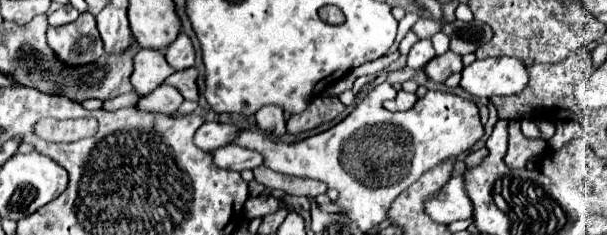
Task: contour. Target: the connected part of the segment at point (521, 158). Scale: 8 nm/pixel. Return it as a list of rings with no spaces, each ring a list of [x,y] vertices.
[[[509,120],[509,148],[505,154],[505,164],[509,168],[525,168],[529,158],[543,154],[547,148],[545,140],[539,138],[525,138],[519,128],[519,120]]]

